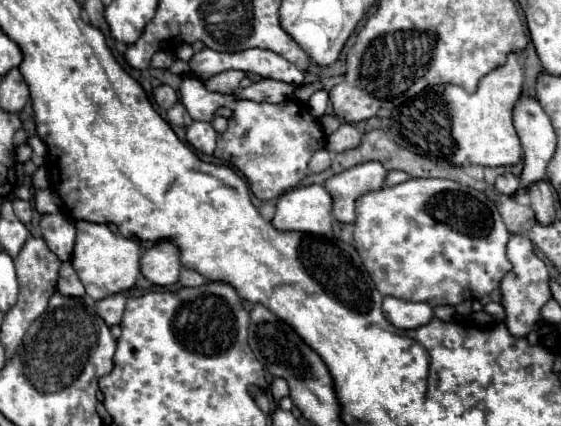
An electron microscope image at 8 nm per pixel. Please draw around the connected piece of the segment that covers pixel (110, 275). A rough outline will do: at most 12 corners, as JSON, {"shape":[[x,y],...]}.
{"shape":[[76,221],[72,267],[94,301],[130,289],[140,245]]}

